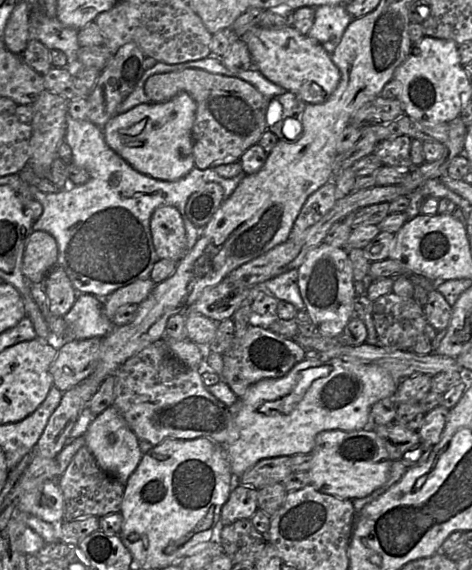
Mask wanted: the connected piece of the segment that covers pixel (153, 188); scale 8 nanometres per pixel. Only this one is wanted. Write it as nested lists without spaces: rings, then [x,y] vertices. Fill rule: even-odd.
[[[68,113],[66,121],[65,141],[72,149],[71,164],[87,170],[90,175],[89,180],[83,185],[69,185],[68,188],[59,189],[55,193],[43,193],[35,186],[29,185],[33,199],[43,207],[42,215],[32,225],[32,231],[45,231],[54,237],[58,246],[57,265],[65,270],[72,286],[79,293],[71,309],[63,316],[67,325],[64,334],[56,335],[49,330],[47,341],[57,351],[66,343],[74,340],[106,336],[112,331],[114,325],[104,313],[104,298],[120,288],[150,277],[155,263],[159,260],[150,228],[151,216],[158,207],[170,205],[179,210],[185,223],[187,249],[190,250],[196,244],[201,232],[186,214],[186,204],[190,196],[207,183],[215,182],[223,188],[224,199],[226,199],[232,195],[247,175],[241,172],[233,178],[224,178],[212,168],[201,170],[194,167],[186,176],[176,181],[157,180],[136,171],[113,151],[105,141],[102,128],[89,120],[75,120]]]

